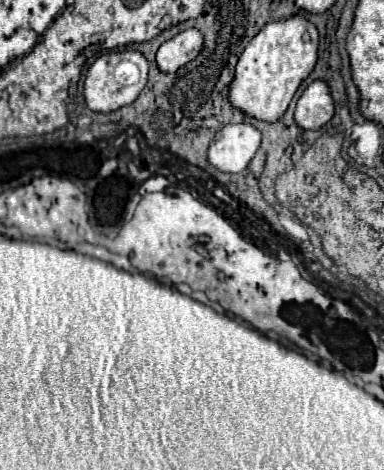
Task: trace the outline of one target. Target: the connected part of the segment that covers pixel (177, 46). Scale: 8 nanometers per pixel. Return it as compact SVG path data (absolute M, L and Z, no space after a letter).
M186 29L160 45L156 53L156 63L162 71L174 73L182 65L198 57L202 43L204 43L204 35L198 29Z

